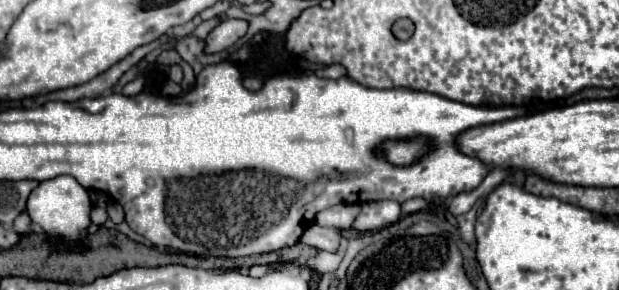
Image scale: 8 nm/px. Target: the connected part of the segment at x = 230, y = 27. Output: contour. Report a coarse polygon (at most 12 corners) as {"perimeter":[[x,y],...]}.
{"perimeter":[[226,19],[206,37],[206,53],[226,51],[248,31],[248,21]]}

